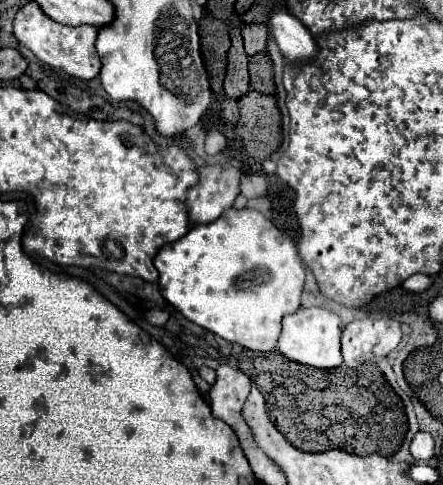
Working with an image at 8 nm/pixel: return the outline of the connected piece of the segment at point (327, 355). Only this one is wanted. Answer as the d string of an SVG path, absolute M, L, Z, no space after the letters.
M299 307L297 313L283 317L283 331L277 341L277 349L297 363L305 363L319 369L333 369L343 363L341 357L341 319L329 309L323 307Z

